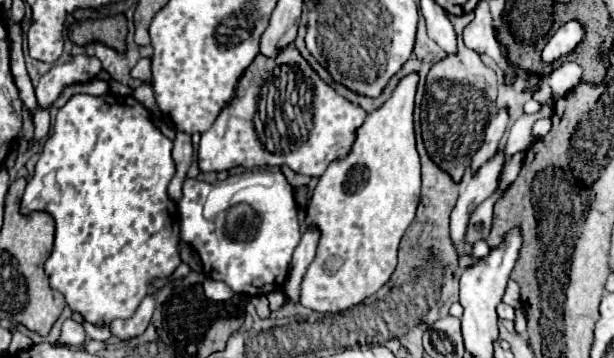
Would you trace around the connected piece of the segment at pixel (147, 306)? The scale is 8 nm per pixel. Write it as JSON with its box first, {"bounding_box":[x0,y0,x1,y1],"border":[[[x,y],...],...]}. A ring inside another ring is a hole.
{"bounding_box":[110,293,156,339],"border":[[[148,293],[142,301],[142,305],[139,305],[135,314],[122,321],[122,319],[116,319],[110,323],[110,331],[114,337],[120,337],[120,339],[132,339],[132,337],[138,337],[147,329],[150,319],[152,317],[152,311],[154,311],[156,303],[156,293]]]}

